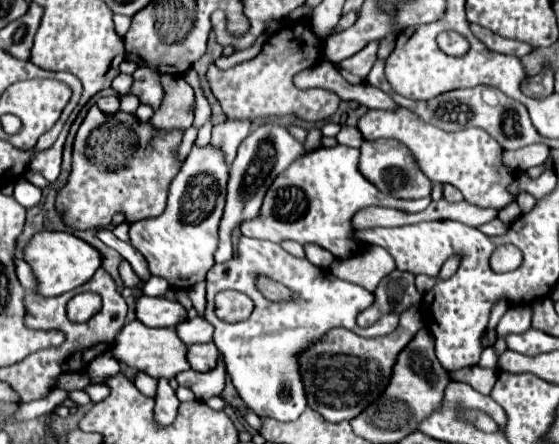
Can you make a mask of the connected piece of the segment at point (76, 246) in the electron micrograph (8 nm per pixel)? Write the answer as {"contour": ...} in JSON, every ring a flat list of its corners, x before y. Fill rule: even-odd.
{"contour":[[66,231,36,233,30,239,24,255,38,279,38,293,42,293,44,297,56,297,56,295,62,295,66,291,72,291,72,289,84,285,102,265,102,255,96,247,92,247,90,243,86,243]]}

